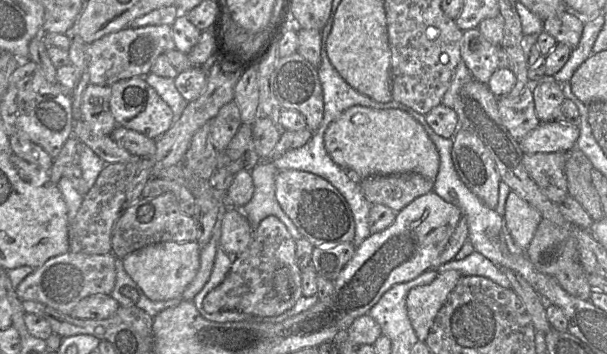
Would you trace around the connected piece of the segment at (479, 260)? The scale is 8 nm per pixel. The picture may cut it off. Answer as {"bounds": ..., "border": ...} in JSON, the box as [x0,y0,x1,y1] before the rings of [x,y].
{"bounds":[437,251,511,288],"border":[[[473,251],[470,255],[462,260],[451,260],[437,268],[439,272],[445,272],[448,270],[458,271],[461,276],[483,276],[494,281],[498,285],[504,288],[511,288],[510,281],[502,272],[502,270],[492,263],[485,256],[478,251]]]}

